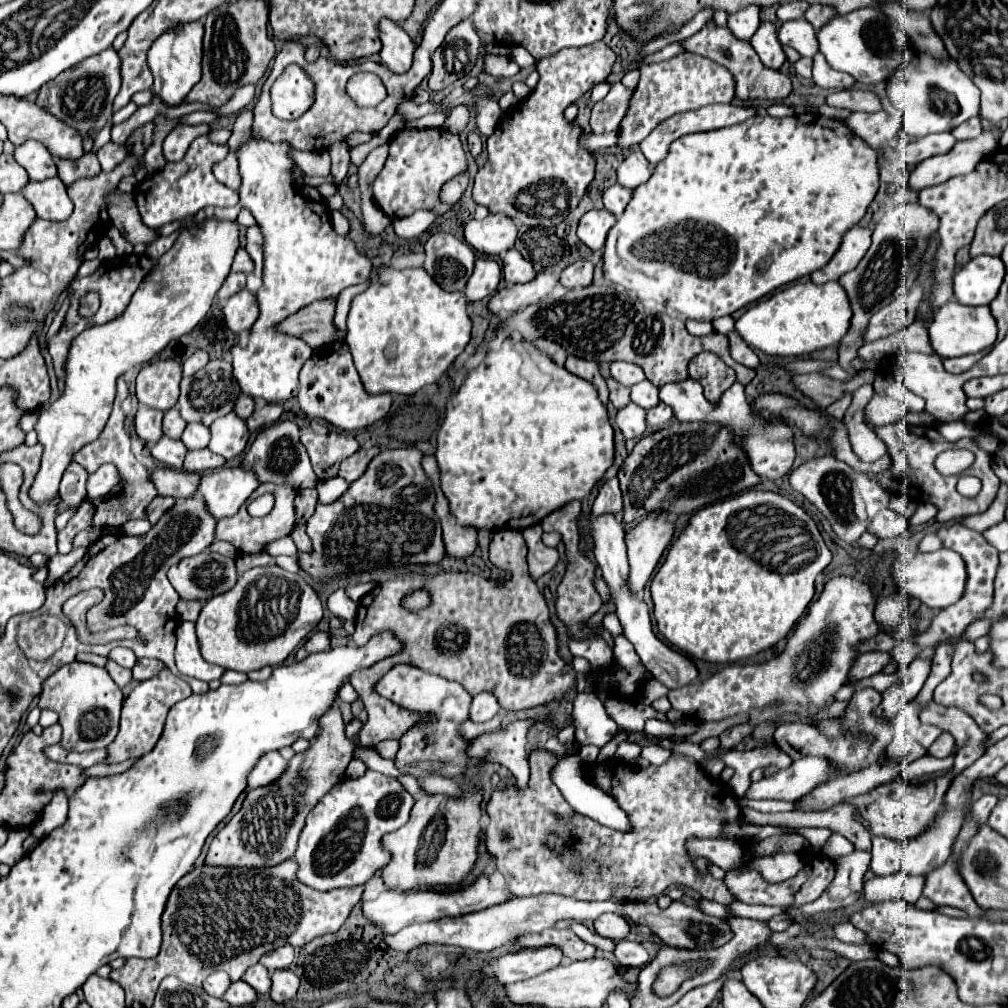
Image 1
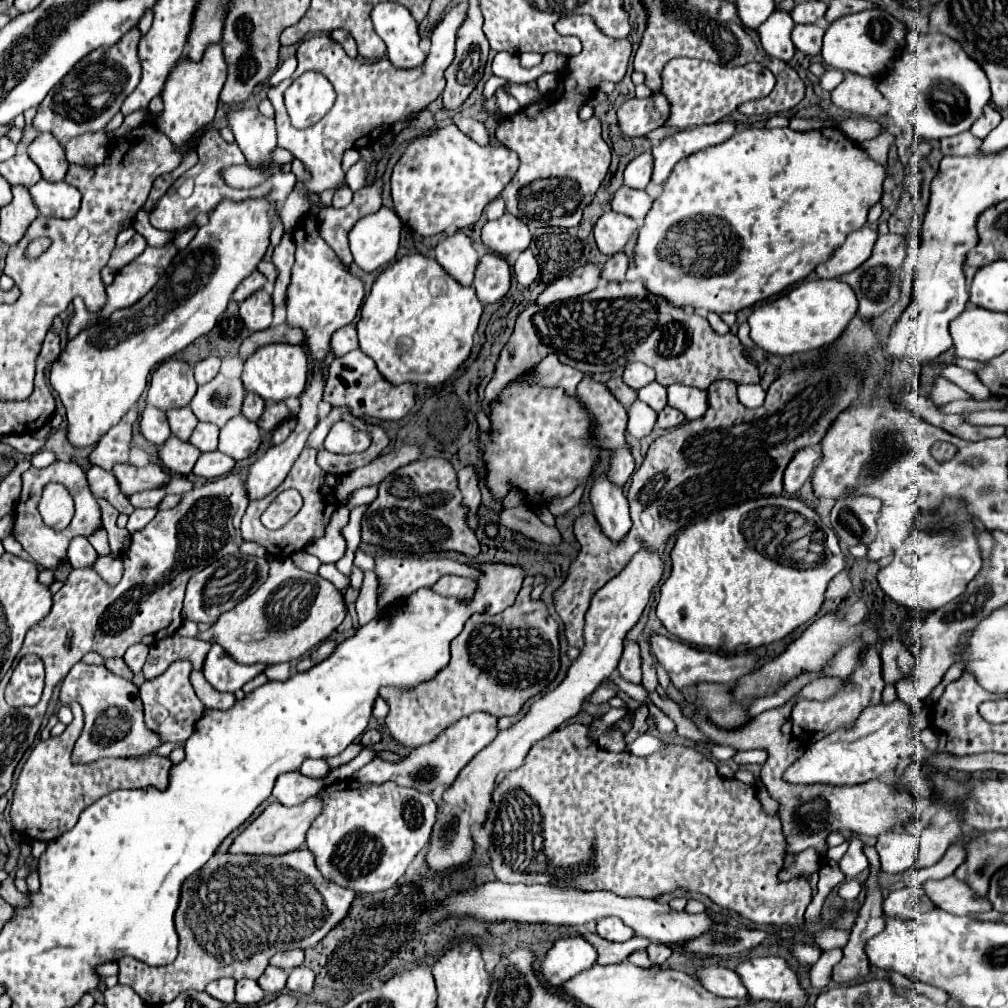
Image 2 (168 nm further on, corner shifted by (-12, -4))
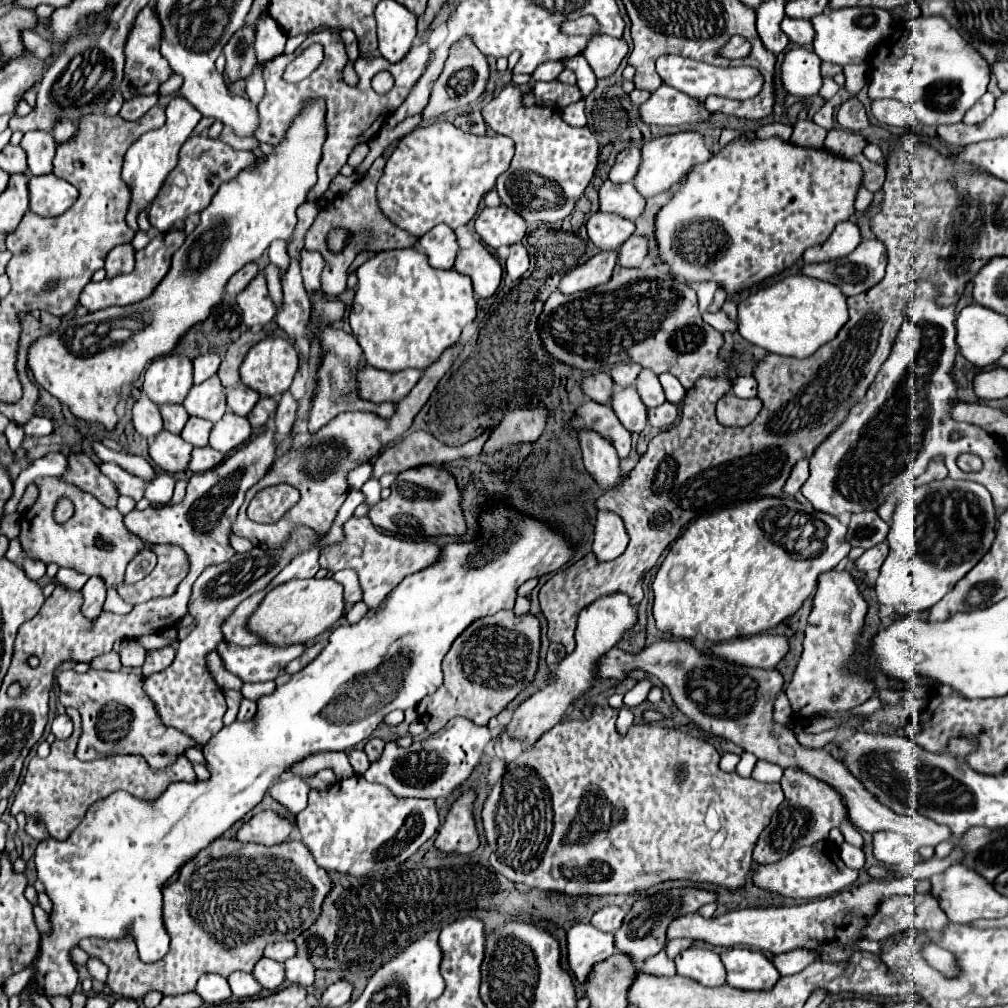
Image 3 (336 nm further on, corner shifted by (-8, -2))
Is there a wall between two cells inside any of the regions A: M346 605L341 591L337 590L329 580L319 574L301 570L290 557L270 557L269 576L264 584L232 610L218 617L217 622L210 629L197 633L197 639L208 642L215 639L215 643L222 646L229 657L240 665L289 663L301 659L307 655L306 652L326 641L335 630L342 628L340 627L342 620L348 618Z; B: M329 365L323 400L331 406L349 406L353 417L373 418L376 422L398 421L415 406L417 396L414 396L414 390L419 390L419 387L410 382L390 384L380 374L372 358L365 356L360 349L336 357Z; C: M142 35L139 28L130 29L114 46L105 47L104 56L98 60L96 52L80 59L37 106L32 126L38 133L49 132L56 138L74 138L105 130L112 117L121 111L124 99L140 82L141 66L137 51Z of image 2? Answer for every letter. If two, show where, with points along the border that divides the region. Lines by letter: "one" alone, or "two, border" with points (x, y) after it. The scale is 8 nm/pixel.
A: one
B: one
C: one

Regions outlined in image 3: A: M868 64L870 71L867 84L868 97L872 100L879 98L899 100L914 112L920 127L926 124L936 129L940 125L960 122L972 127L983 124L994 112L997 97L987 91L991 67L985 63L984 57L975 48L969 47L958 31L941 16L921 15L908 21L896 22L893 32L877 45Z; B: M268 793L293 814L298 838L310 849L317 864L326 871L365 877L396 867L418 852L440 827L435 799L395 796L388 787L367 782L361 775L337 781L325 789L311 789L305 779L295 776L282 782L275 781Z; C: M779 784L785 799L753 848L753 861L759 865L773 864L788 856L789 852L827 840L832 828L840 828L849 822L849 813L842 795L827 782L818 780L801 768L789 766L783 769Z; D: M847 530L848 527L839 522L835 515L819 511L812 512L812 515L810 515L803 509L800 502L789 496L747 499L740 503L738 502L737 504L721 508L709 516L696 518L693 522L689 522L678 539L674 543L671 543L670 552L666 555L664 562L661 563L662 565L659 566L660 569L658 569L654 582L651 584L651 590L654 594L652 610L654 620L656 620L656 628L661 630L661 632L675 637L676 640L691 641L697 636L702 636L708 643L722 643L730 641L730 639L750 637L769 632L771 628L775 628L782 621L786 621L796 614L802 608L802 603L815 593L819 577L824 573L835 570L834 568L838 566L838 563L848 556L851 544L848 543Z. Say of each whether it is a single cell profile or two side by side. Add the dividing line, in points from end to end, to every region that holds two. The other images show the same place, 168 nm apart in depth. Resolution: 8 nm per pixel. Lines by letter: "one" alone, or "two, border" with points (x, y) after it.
A: two, border (986, 90), (981, 98), (963, 115), (963, 121)
B: two, border (311, 789), (308, 793), (306, 805), (295, 817)
C: one
D: one

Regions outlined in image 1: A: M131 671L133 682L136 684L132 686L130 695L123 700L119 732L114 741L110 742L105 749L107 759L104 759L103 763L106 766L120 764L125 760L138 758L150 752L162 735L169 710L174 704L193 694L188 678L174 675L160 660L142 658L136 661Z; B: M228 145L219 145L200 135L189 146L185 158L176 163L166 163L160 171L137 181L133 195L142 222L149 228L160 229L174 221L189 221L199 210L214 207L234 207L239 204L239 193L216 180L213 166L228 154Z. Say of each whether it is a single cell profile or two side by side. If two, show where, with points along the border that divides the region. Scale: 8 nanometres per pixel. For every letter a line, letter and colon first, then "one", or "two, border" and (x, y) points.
A: two, border (165, 669), (150, 677), (136, 683)
B: one

